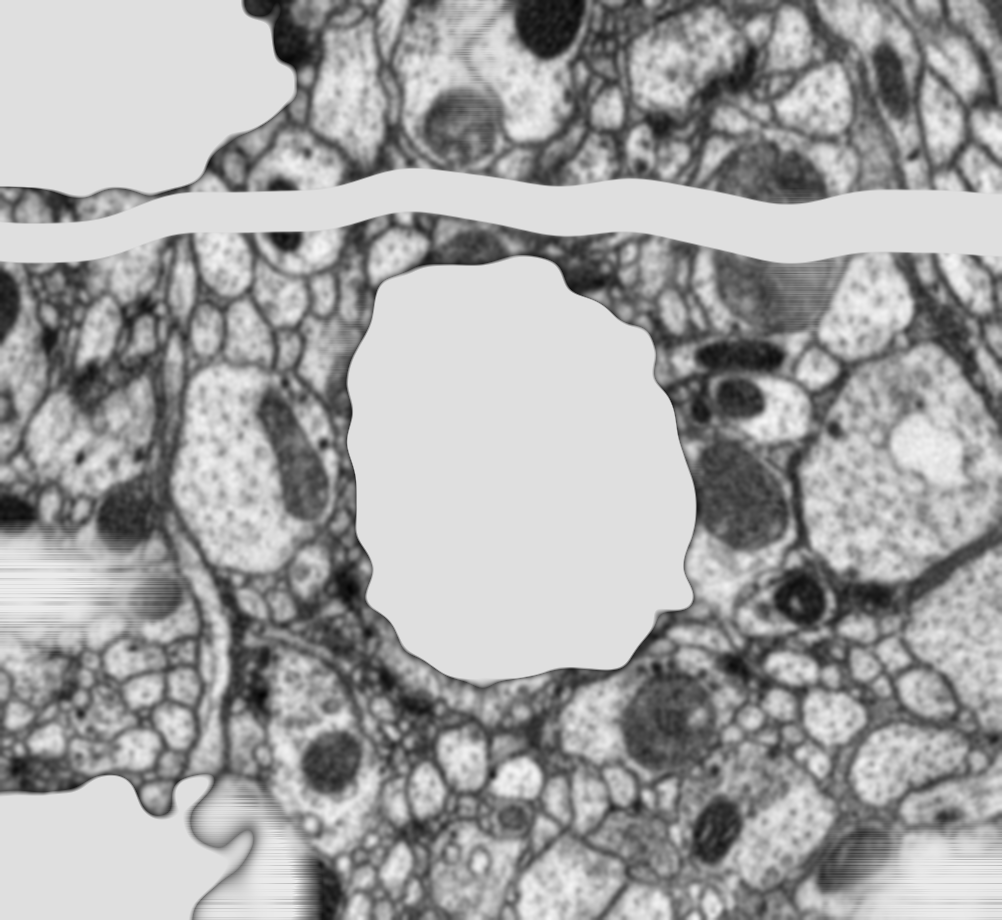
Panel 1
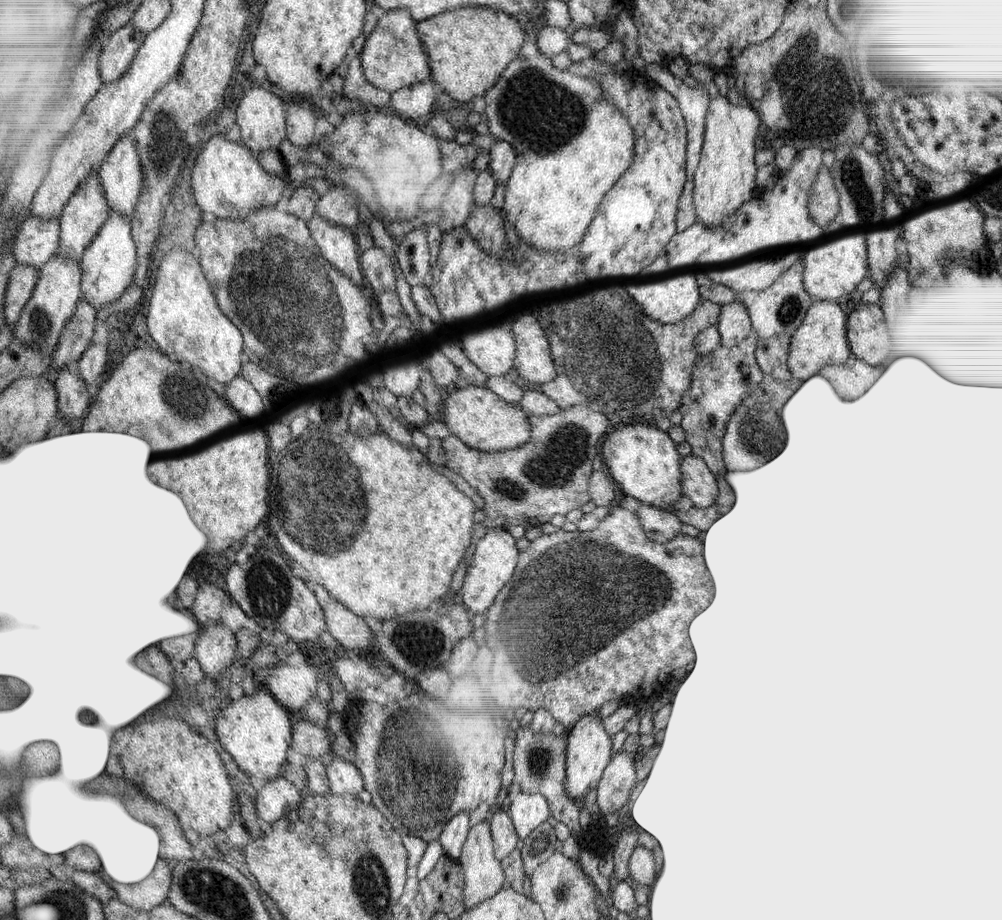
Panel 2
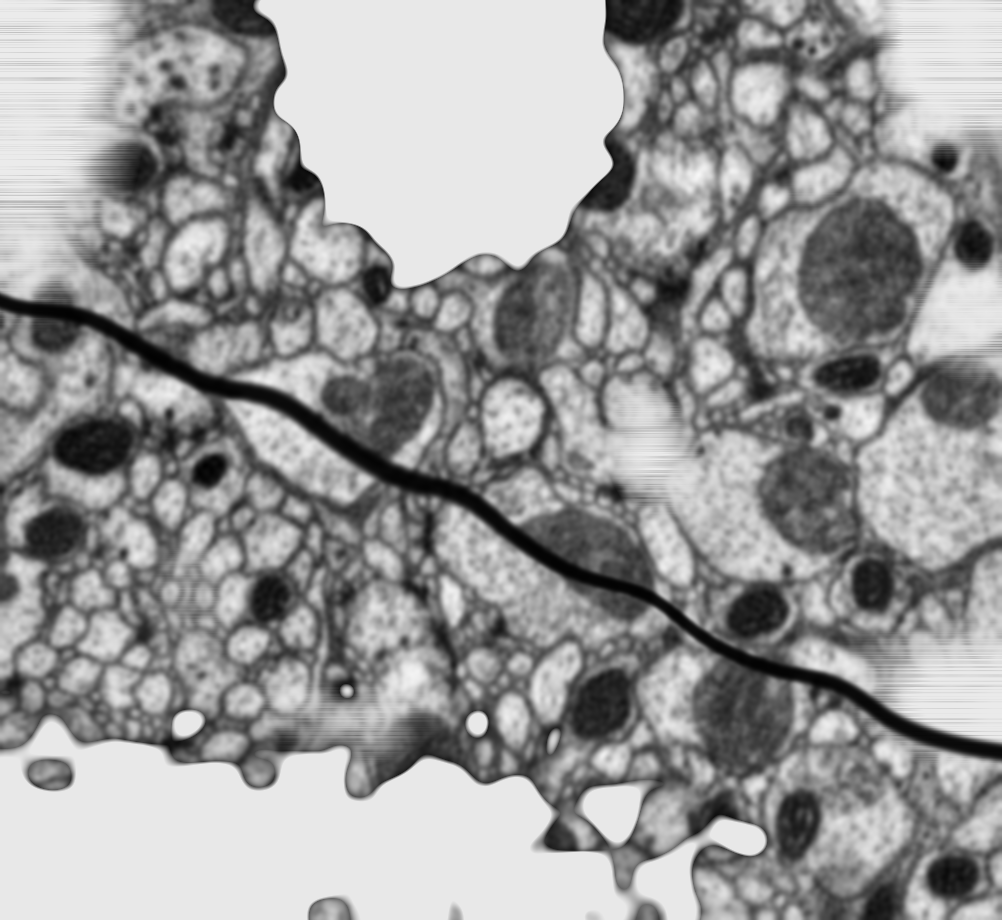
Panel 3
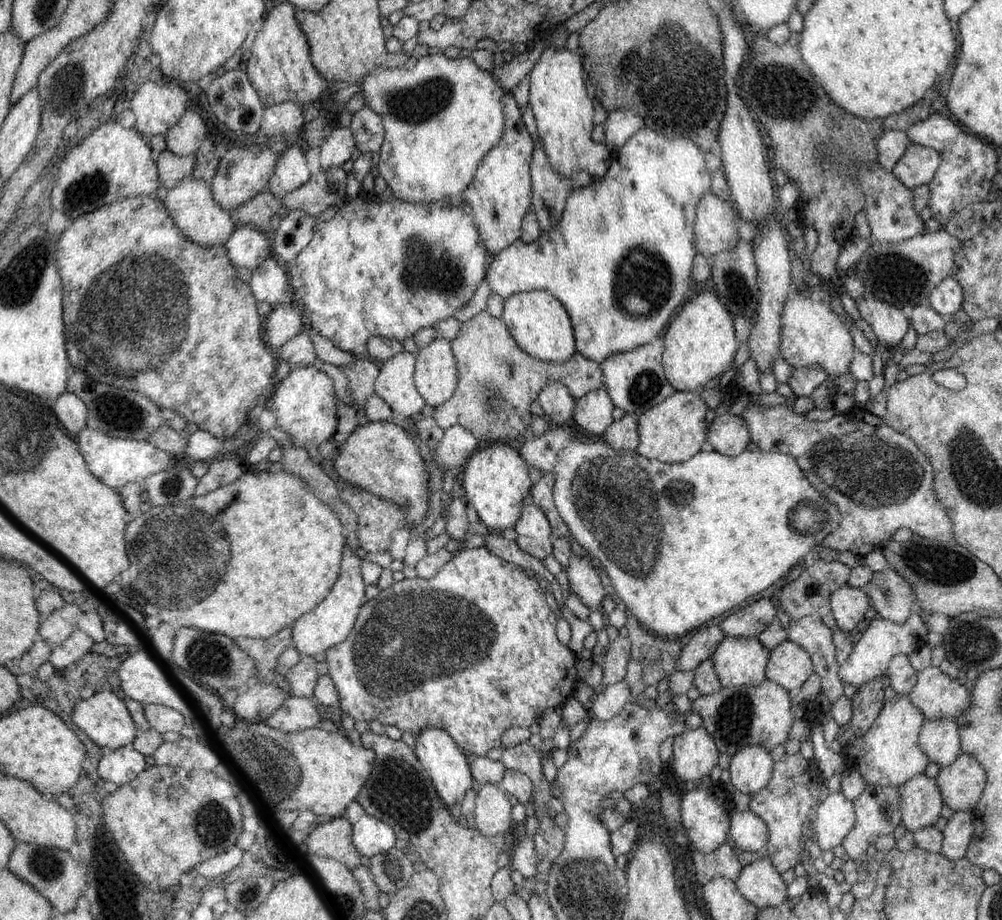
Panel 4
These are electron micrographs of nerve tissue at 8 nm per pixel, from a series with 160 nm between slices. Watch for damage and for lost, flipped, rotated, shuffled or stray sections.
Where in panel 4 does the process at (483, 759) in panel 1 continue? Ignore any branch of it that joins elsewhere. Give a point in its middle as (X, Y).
(437, 753)

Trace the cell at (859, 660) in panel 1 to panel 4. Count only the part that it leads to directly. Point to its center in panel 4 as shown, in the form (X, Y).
(78, 643)

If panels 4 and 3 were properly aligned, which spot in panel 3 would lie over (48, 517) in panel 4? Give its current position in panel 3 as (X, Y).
(925, 468)

